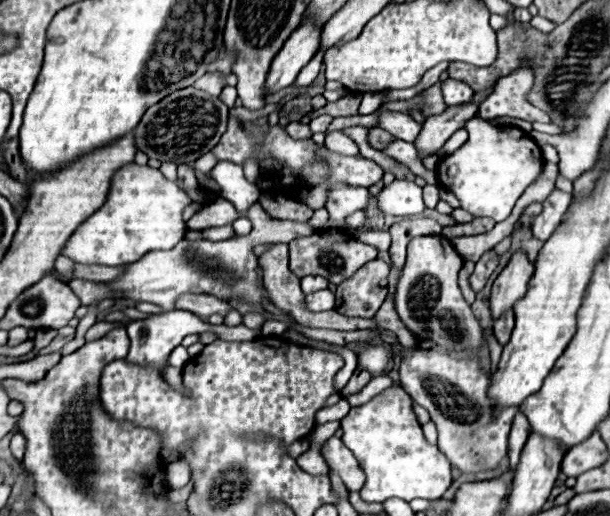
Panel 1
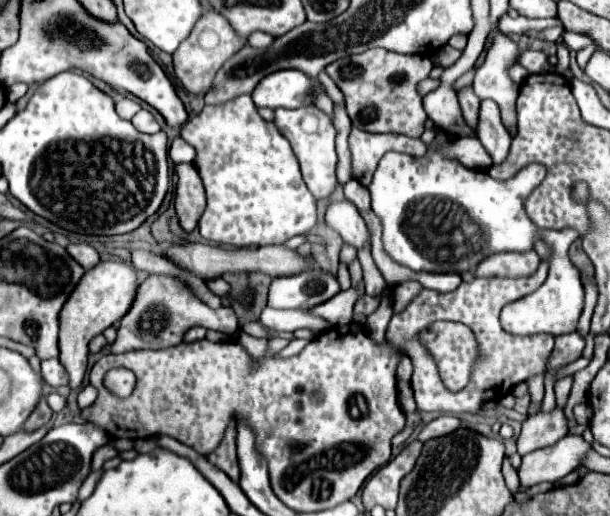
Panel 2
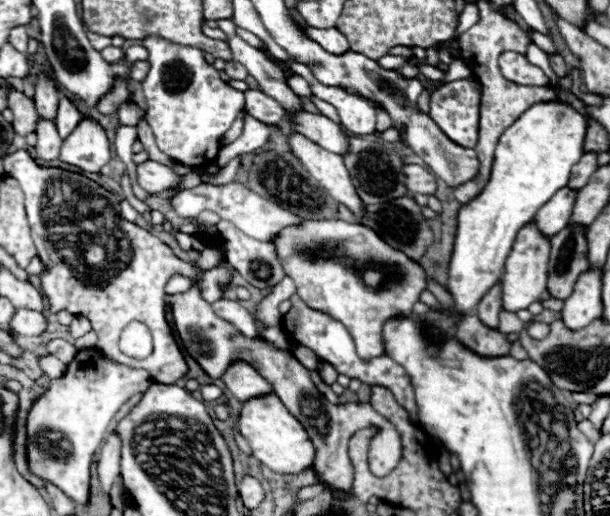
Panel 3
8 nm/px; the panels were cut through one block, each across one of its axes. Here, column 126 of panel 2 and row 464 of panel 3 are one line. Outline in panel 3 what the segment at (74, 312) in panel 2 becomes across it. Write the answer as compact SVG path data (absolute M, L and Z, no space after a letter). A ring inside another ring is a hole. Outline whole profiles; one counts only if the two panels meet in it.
M266 394L246 400L240 408L236 428L248 440L254 458L258 458L270 470L288 474L288 472L304 472L312 468L314 446L310 444L310 438L306 436L302 424L294 420L294 416L286 410L286 406L278 400L276 394Z

